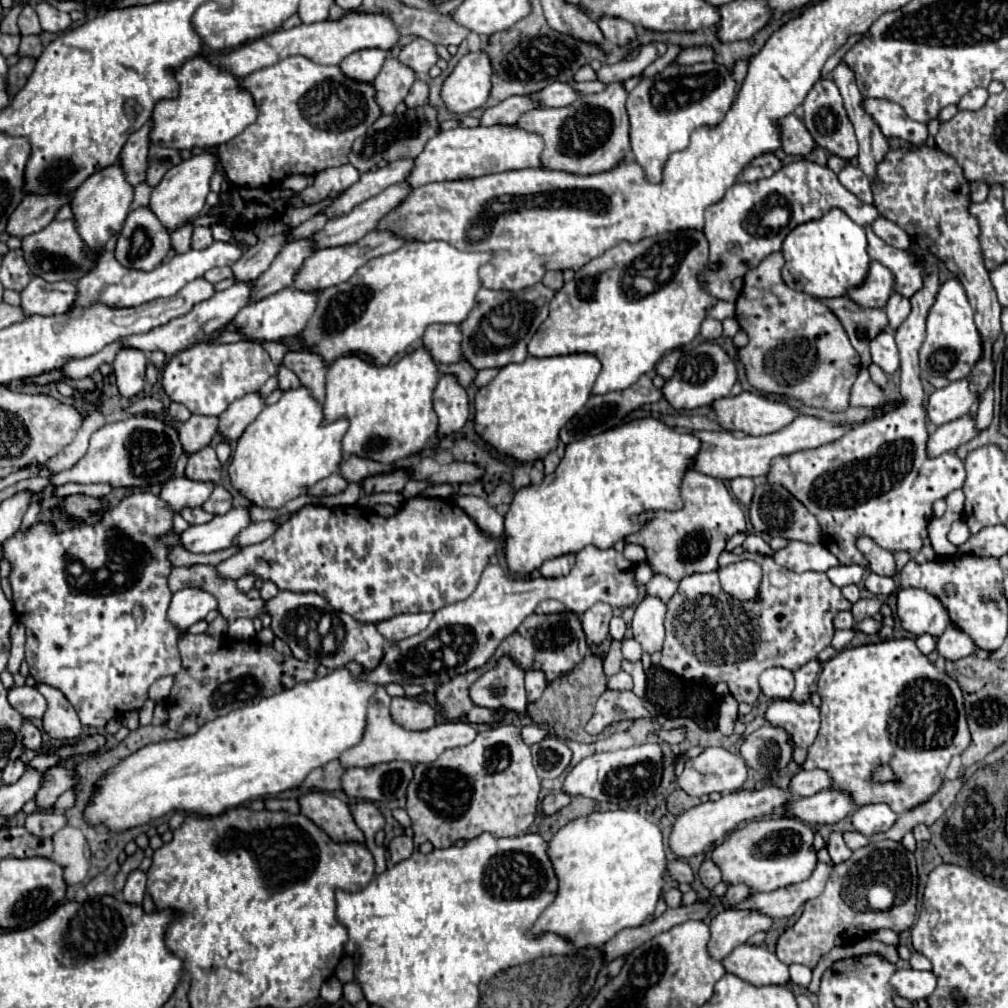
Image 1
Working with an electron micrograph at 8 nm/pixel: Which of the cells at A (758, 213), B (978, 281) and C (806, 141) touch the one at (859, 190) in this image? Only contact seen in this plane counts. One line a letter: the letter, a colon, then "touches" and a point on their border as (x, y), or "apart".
A: touches (852, 192)
B: touches (871, 192)
C: apart

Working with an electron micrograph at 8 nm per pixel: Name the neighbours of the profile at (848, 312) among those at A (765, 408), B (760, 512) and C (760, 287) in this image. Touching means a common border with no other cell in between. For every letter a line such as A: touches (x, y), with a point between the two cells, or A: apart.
A: apart
B: apart
C: touches (844, 331)

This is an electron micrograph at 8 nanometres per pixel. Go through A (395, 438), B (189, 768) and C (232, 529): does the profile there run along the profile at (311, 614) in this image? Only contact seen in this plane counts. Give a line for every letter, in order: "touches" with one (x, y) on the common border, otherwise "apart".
A: apart
B: touches (337, 669)
C: apart

